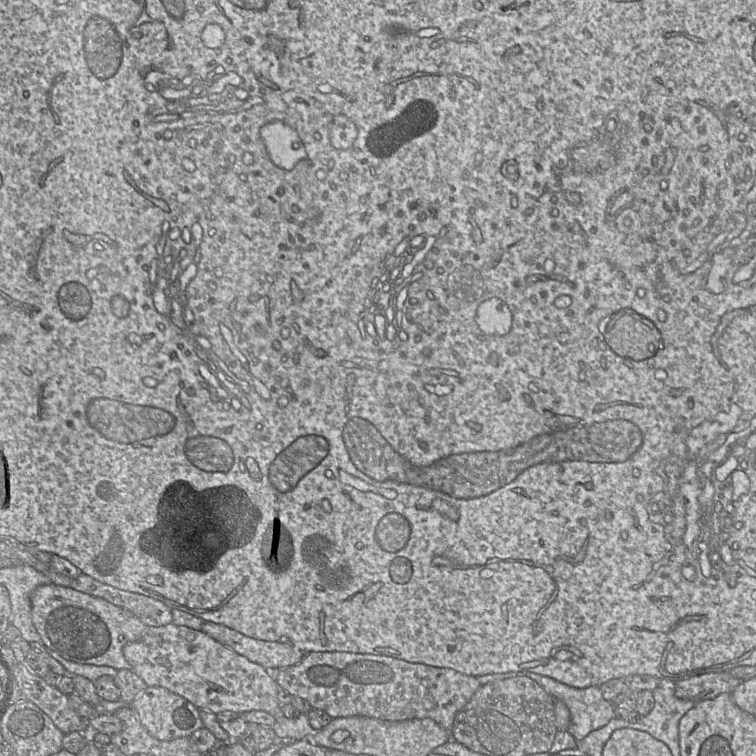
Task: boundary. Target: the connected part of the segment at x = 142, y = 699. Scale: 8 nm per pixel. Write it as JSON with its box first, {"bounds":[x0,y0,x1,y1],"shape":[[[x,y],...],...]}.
{"bounds":[129,687,203,741],"shape":[[[147,687],[129,706],[136,712],[147,732],[158,740],[171,741],[178,738],[189,738],[203,727],[200,710],[184,697],[166,688]]]}

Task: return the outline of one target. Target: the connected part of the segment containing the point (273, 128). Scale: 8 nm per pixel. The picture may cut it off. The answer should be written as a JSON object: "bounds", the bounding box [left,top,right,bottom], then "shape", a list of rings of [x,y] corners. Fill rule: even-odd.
{"bounds":[263,121,305,168],"shape":[[[273,121],[263,128],[265,144],[272,158],[284,168],[295,167],[305,157],[297,131],[283,121]]]}

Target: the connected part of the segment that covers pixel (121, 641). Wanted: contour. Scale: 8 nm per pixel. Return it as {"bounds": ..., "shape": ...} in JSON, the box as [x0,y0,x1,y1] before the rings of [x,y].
{"bounds":[30,583,148,669],"shape":[[[53,583],[38,586],[32,592],[30,602],[33,624],[46,649],[81,665],[129,669],[123,647],[139,640],[148,628],[130,612],[103,598]]]}

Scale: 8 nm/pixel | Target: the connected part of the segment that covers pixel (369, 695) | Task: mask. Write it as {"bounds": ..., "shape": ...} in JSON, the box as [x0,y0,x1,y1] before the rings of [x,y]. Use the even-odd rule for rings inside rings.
{"bounds":[274,651,481,731],"shape":[[[337,651],[307,653],[300,663],[275,671],[274,678],[281,689],[307,700],[312,708],[325,711],[332,719],[352,716],[384,721],[431,718],[447,731],[451,731],[456,714],[481,686],[477,677],[451,668],[412,663],[382,655]]]}

